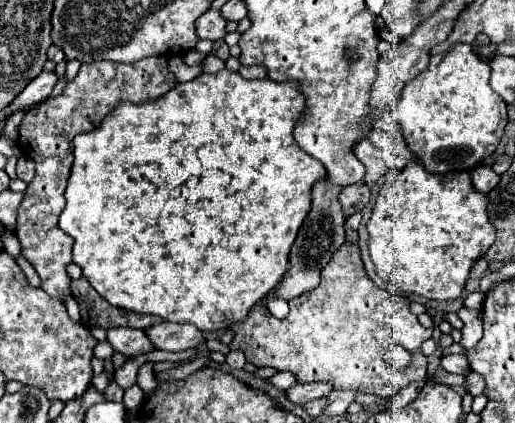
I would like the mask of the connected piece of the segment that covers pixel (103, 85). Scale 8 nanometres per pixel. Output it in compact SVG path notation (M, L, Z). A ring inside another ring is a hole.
M150 56L144 60L138 60L134 64L116 64L116 62L92 62L92 64L82 64L76 78L66 84L64 92L56 98L46 98L38 108L32 108L24 114L22 118L22 134L18 138L20 150L24 156L32 158L36 162L36 176L28 184L24 192L24 200L18 210L18 226L16 226L16 236L22 246L22 256L34 266L42 280L42 290L58 300L70 294L70 276L66 274L66 264L72 262L72 238L66 232L60 232L58 228L58 216L64 210L64 188L70 176L70 169L74 161L72 150L72 140L80 132L90 132L102 124L102 120L122 102L144 102L144 100L154 100L166 94L176 86L174 74L168 70L168 58L166 56Z

